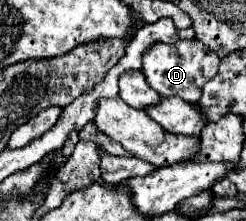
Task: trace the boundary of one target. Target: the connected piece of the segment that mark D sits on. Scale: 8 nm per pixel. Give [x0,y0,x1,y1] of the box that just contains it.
[142,40,220,104]

